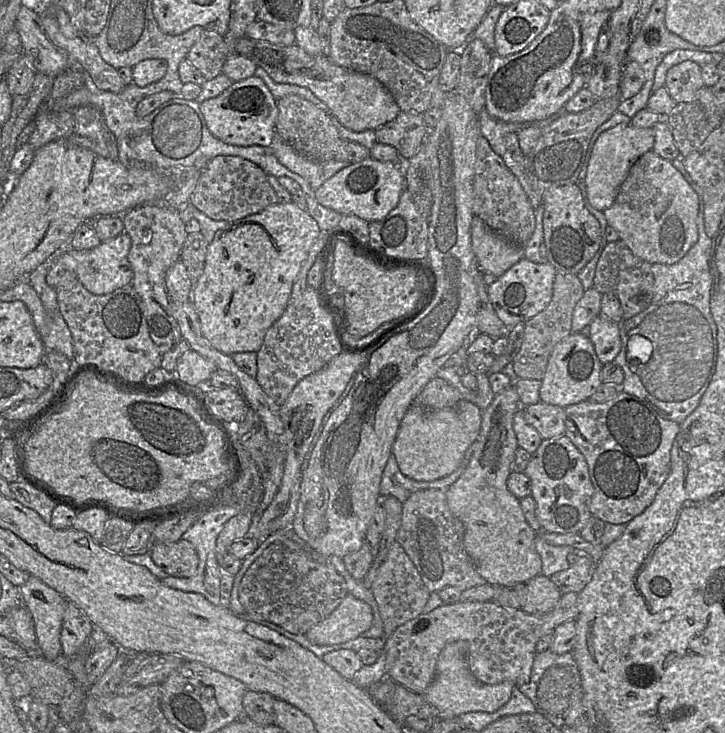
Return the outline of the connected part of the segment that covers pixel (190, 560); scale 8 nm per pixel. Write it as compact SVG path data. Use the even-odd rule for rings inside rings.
M180 539L177 542L157 542L150 551L154 563L168 576L190 578L197 572L199 557L193 544Z

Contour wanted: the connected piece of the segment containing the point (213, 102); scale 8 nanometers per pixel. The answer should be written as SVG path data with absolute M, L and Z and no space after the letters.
M256 76L233 82L215 98L199 103L200 112L210 133L224 143L236 146L270 146L275 136L277 101Z

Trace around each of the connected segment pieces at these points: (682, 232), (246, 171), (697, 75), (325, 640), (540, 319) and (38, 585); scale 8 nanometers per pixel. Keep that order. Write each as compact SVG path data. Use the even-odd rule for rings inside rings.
M648 151L633 164L615 202L603 213L608 226L617 231L619 239L635 256L650 264L671 265L684 257L698 240L698 210L697 193L672 162Z
M216 156L202 169L189 203L214 220L238 221L278 203L267 174L239 156Z
M685 61L668 70L664 87L672 99L680 104L697 102L696 93L704 86L701 66L693 61Z
M348 594L324 620L313 625L305 636L318 645L334 645L356 639L373 622L370 605Z
M557 272L552 299L549 304L524 324L524 335L520 349L512 361L517 378L542 380L550 354L554 347L572 333L572 314L585 289L575 274Z
M35 576L20 587L20 597L32 615L43 657L56 659L62 654L60 633L68 600Z

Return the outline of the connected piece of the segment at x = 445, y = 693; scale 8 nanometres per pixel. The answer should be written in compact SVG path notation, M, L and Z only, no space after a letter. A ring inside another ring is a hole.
M466 641L448 643L439 654L433 681L421 694L429 704L447 714L459 716L472 711L494 712L508 701L515 686L510 681L490 685L477 680L469 669L468 653Z

